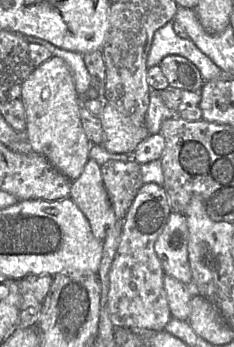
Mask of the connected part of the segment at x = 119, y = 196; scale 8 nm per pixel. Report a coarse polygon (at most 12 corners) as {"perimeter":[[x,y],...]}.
{"perimeter":[[109,160],[101,166],[117,220],[125,218],[144,184],[140,165]]}

